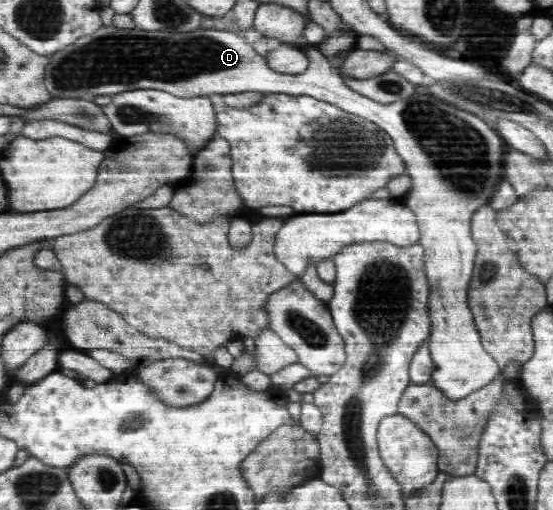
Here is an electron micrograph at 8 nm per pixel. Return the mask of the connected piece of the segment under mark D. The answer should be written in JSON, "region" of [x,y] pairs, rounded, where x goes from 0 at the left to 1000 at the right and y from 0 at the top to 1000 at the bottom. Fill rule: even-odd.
{"region":[[[201,51],[183,53],[179,61],[174,61],[170,67],[154,71],[152,75],[139,76],[139,82],[132,84],[130,90],[123,90],[112,100],[107,100],[103,106],[89,108],[89,139],[80,147],[80,161],[85,165],[87,178],[92,182],[96,192],[132,192],[132,194],[154,194],[166,196],[168,192],[181,190],[181,186],[206,188],[208,184],[222,182],[224,178],[241,178],[246,175],[282,175],[284,178],[300,178],[307,184],[327,188],[329,192],[345,192],[363,186],[403,186],[407,182],[439,182],[443,178],[463,178],[477,184],[523,184],[523,186],[561,186],[568,188],[573,194],[588,196],[591,202],[608,204],[608,210],[620,212],[622,218],[635,220],[637,225],[651,227],[655,233],[664,233],[673,241],[682,243],[687,251],[694,251],[703,265],[711,265],[711,280],[718,296],[725,304],[725,312],[732,312],[732,320],[740,320],[740,331],[732,335],[732,341],[743,347],[743,371],[736,375],[732,390],[729,394],[736,406],[743,408],[747,416],[752,418],[752,429],[758,437],[758,455],[759,469],[758,476],[767,482],[767,514],[769,524],[776,524],[776,557],[781,563],[781,575],[778,582],[778,604],[781,606],[781,641],[783,641],[783,665],[776,665],[776,692],[779,692],[779,708],[783,708],[783,729],[779,729],[779,747],[787,759],[794,759],[797,767],[805,771],[805,776],[810,776],[812,782],[819,786],[830,786],[846,775],[852,775],[855,769],[868,765],[873,757],[882,757],[890,747],[908,745],[904,735],[904,716],[892,704],[890,696],[884,696],[882,688],[877,688],[877,682],[870,673],[870,659],[866,659],[866,647],[855,631],[855,616],[852,598],[846,594],[848,586],[848,553],[854,551],[857,514],[863,502],[863,486],[859,475],[852,461],[852,425],[861,418],[866,406],[881,404],[884,394],[892,390],[892,378],[906,355],[906,343],[910,343],[910,304],[913,304],[913,288],[917,282],[908,284],[904,267],[892,257],[893,249],[884,243],[884,239],[870,229],[859,229],[852,222],[841,222],[841,218],[830,218],[794,194],[783,194],[769,182],[747,184],[747,190],[740,194],[729,194],[729,198],[718,198],[718,202],[703,202],[703,206],[682,202],[680,196],[667,194],[665,188],[653,186],[651,180],[638,178],[620,155],[620,151],[608,139],[606,133],[597,125],[599,120],[584,108],[570,90],[564,88],[562,94],[553,94],[546,104],[555,110],[559,120],[557,133],[542,145],[515,145],[505,139],[494,139],[492,131],[485,124],[481,112],[468,110],[459,100],[456,92],[456,80],[452,69],[443,67],[427,67],[425,63],[392,59],[392,57],[373,57],[360,53],[354,59],[342,61],[338,65],[288,65],[288,61],[259,61],[253,57],[241,55],[215,55]]]}

